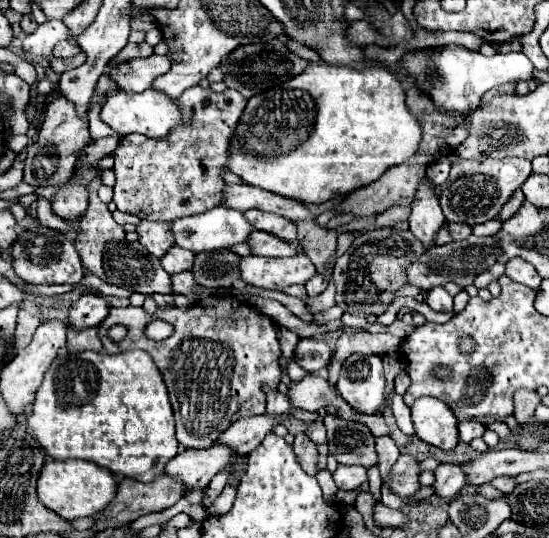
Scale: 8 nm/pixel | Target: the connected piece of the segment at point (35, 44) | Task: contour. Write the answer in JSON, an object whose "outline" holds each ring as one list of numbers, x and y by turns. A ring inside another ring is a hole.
{"outline":[[46,20,32,34,24,36,22,48,30,54,50,54,54,44,68,38,70,38,70,32,60,20]]}

